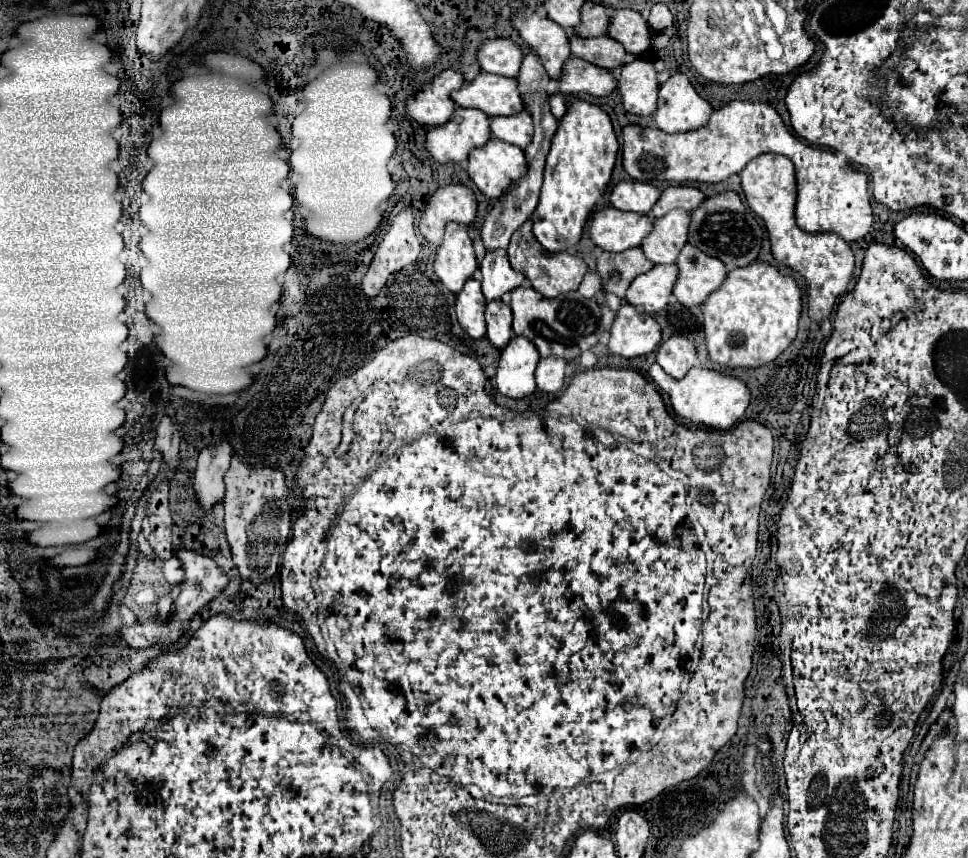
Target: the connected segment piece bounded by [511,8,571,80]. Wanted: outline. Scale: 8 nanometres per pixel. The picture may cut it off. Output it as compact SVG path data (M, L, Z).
M529 8L517 10L511 18L511 26L519 32L525 46L539 56L547 74L557 80L561 76L563 62L571 56L565 30L557 22L551 22Z

